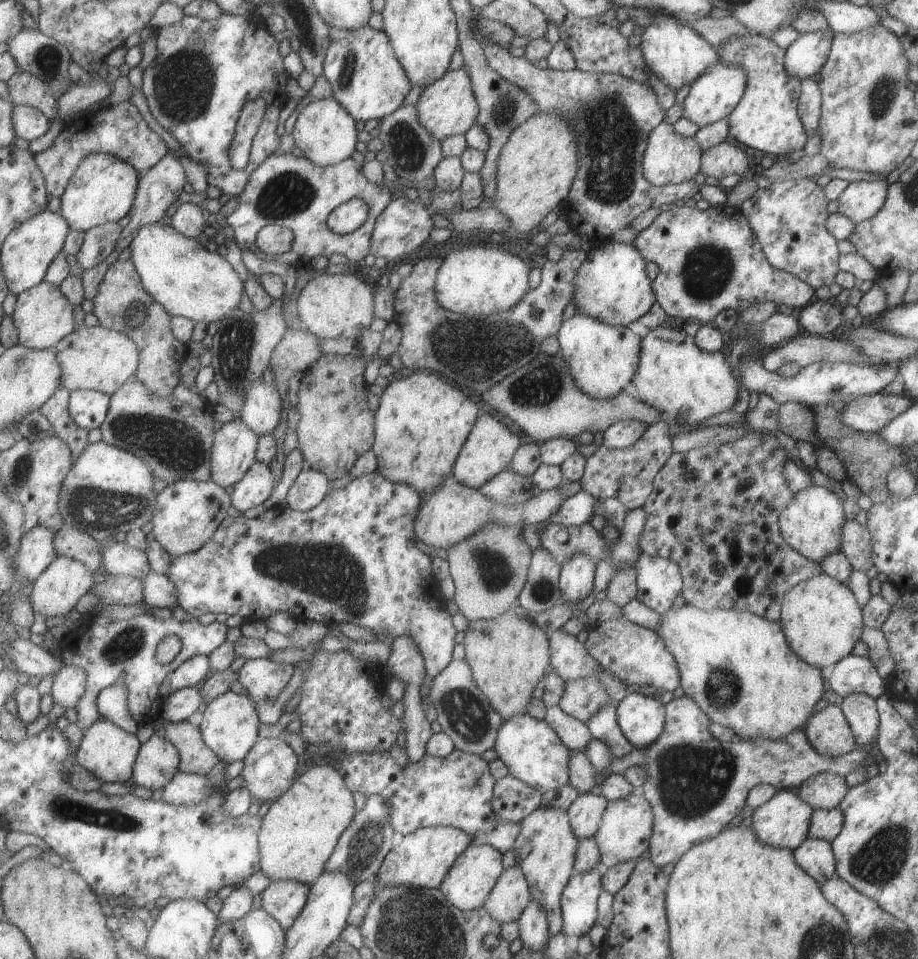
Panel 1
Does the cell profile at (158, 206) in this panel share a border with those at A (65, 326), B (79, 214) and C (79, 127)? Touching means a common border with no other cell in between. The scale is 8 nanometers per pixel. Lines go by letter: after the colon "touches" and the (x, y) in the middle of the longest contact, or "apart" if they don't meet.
A: apart
B: touches (136, 194)
C: touches (156, 164)

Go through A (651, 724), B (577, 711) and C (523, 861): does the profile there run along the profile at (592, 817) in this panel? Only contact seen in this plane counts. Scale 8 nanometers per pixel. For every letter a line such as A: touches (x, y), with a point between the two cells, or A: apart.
A: apart
B: apart
C: touches (570, 827)

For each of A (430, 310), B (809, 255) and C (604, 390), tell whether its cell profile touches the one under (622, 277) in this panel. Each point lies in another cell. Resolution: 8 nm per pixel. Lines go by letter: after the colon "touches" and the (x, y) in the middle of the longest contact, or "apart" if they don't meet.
A: touches (576, 273)
B: apart
C: touches (599, 321)

